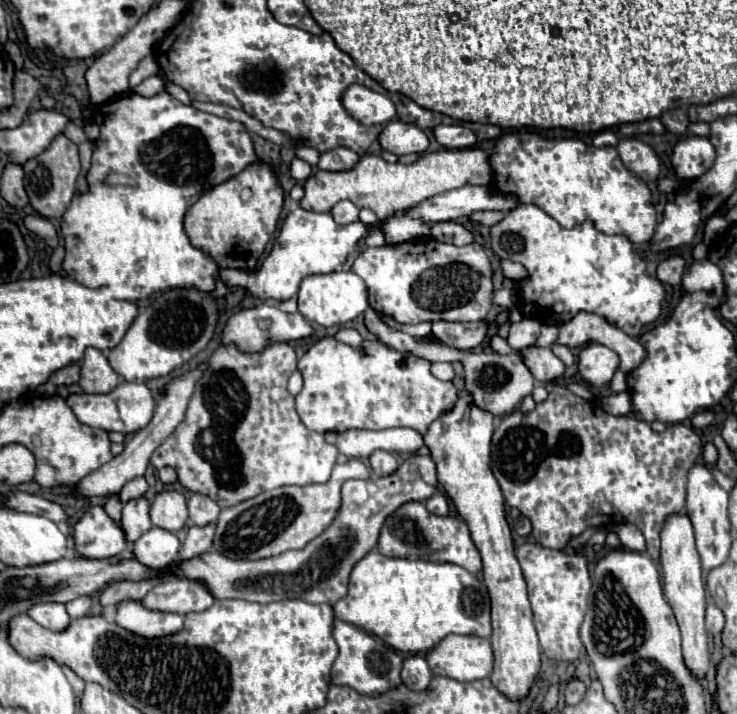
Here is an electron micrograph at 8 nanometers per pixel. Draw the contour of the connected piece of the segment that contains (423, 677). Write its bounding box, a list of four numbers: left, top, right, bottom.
[401,654,431,690]

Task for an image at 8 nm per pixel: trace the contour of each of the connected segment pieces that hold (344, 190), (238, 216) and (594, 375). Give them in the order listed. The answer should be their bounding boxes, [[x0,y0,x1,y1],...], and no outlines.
[[301,148,491,220],[185,162,285,272],[577,344,619,386]]

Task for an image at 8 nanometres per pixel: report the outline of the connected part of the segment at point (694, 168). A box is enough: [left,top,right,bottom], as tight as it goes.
[671,136,715,178]

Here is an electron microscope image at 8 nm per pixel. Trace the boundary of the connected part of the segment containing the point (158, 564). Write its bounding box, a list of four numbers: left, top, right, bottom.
[133,528,179,568]

